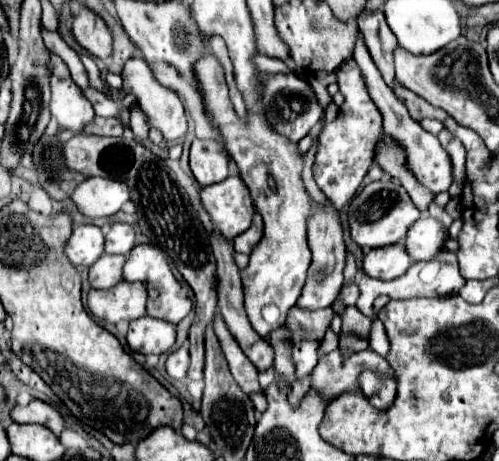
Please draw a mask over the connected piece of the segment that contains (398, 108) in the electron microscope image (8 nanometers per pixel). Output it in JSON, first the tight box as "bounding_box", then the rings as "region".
{"bounding_box":[353,39,451,193],"region":[[[357,39],[355,45],[355,53],[353,59],[357,61],[357,65],[361,67],[367,87],[369,87],[369,95],[373,97],[375,105],[379,107],[379,111],[383,113],[383,127],[385,127],[385,135],[389,139],[395,139],[395,143],[399,143],[407,155],[407,169],[411,169],[411,173],[419,179],[419,183],[423,183],[423,187],[427,187],[431,193],[441,193],[447,191],[451,185],[451,159],[447,155],[447,151],[441,147],[439,139],[435,135],[429,135],[415,119],[411,119],[411,115],[407,113],[407,107],[403,107],[403,103],[393,95],[393,91],[387,87],[387,83],[383,81],[379,69],[375,67],[363,39]]]}

